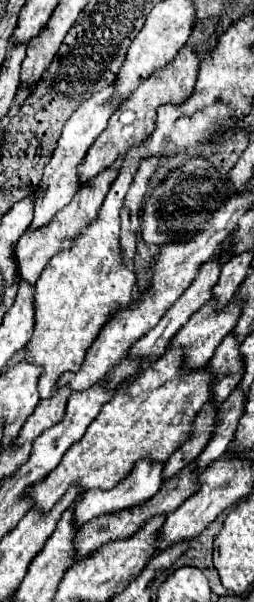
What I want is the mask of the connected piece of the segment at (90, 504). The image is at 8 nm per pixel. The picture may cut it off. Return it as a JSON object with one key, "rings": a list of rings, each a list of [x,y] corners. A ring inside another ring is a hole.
{"rings":[[[142,458],[134,464],[130,474],[122,482],[118,482],[118,486],[114,486],[112,490],[88,490],[88,492],[84,492],[84,498],[76,502],[76,510],[74,510],[76,526],[82,526],[96,516],[126,510],[126,508],[132,508],[132,506],[138,506],[138,504],[144,504],[146,500],[150,500],[164,482],[162,468],[164,468],[164,462],[154,462],[152,458]]]}

